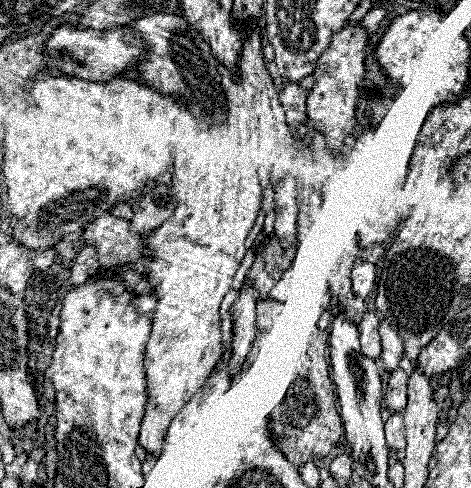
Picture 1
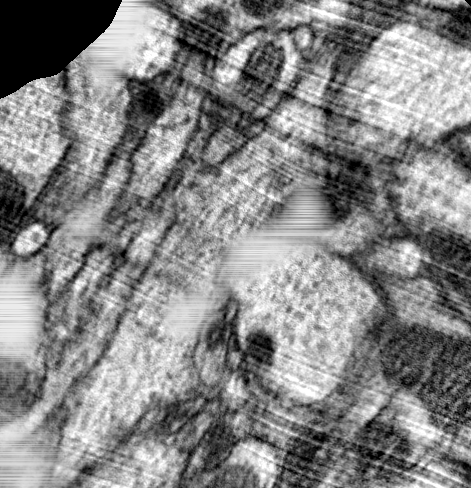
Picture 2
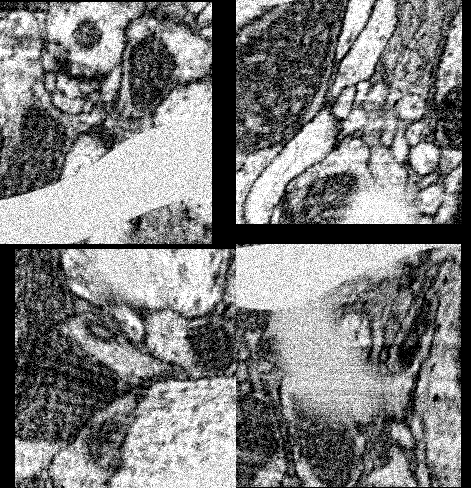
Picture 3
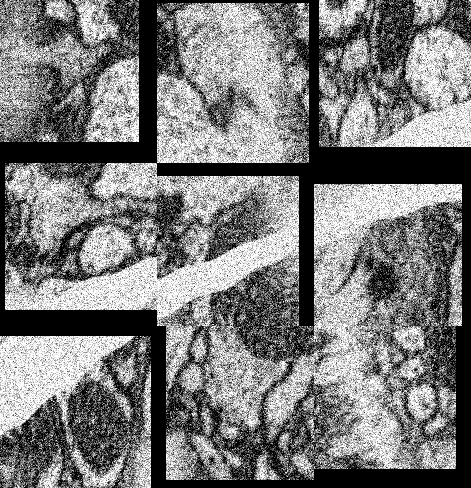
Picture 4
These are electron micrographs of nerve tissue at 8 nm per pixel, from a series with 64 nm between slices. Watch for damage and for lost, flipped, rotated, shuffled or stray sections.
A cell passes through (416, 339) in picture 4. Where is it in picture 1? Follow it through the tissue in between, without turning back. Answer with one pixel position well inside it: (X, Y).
(363, 278)

